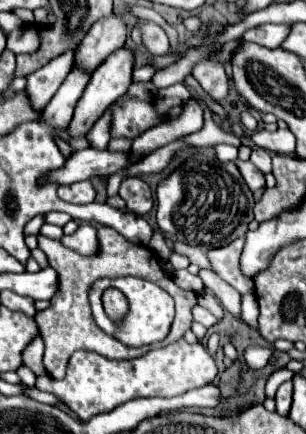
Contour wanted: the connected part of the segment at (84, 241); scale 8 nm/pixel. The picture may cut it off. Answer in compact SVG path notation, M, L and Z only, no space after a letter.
M80 223L74 235L62 237L60 239L68 249L80 253L80 255L96 255L96 251L100 251L98 245L98 237L96 237L96 228L88 223Z

